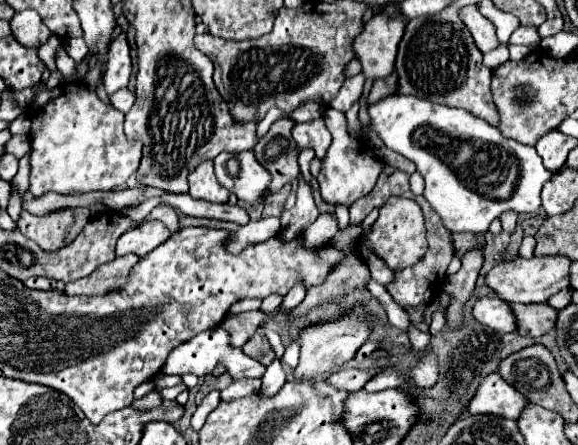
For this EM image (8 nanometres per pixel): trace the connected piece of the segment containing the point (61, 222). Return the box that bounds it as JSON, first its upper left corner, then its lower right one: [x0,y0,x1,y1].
[18,207,90,251]

